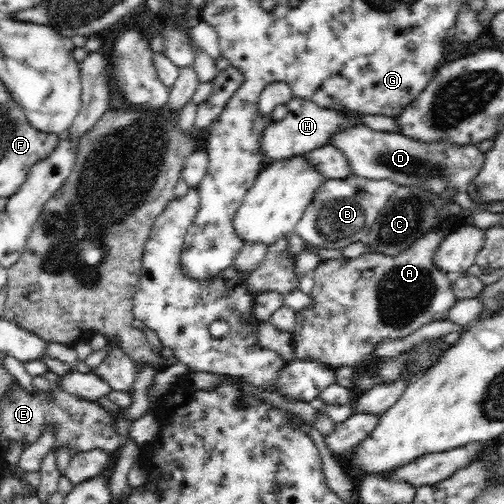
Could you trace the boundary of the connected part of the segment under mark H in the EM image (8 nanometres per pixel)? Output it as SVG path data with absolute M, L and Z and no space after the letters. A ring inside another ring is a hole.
M292 98L290 102L287 102L287 105L288 116L282 122L269 121L266 132L264 132L262 153L264 153L266 164L300 153L308 153L324 145L330 145L332 138L338 132L364 126L364 121L360 115L346 115L342 111L320 108L309 100Z

